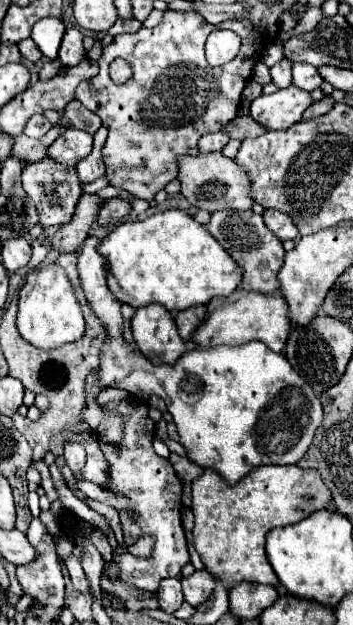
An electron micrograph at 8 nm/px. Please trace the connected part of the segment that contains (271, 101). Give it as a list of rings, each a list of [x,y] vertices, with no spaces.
[[[294,85],[278,89],[272,95],[260,95],[250,103],[250,117],[264,125],[268,131],[282,131],[302,121],[304,111],[312,105],[308,91]]]

